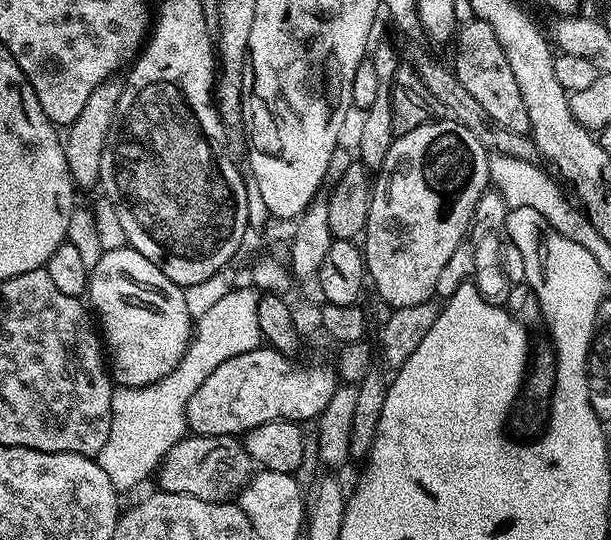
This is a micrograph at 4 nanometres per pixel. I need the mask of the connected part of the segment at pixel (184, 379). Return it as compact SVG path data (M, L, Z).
M186 351L173 373L161 377L161 381L147 387L116 386L112 390L109 441L100 449L97 462L105 469L109 481L113 481L116 491L134 492L138 483L148 482L156 474L169 449L188 434L189 397L201 389L209 373L213 373L221 361L225 361L225 357L189 357Z

